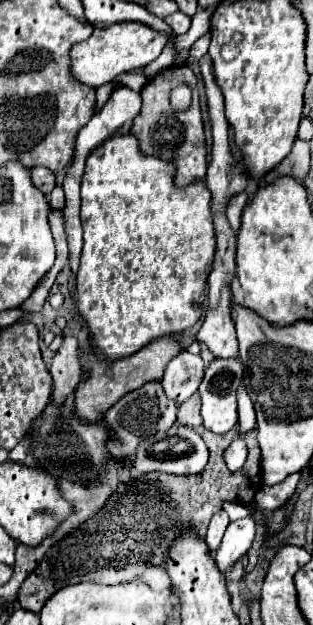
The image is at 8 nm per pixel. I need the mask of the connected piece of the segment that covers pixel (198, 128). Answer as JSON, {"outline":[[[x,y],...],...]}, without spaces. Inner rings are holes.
{"outline":[[[188,66],[180,68],[168,68],[160,72],[156,78],[152,78],[144,90],[142,90],[142,110],[132,122],[130,134],[134,134],[140,142],[140,150],[150,156],[160,156],[164,160],[170,160],[176,164],[176,184],[186,186],[198,178],[206,176],[208,170],[208,152],[206,152],[206,138],[204,138],[204,126],[200,116],[200,104],[198,104],[198,90],[196,90],[196,76]],[[178,84],[188,84],[194,90],[192,106],[184,114],[176,114],[170,108],[168,96],[170,90]]]}

